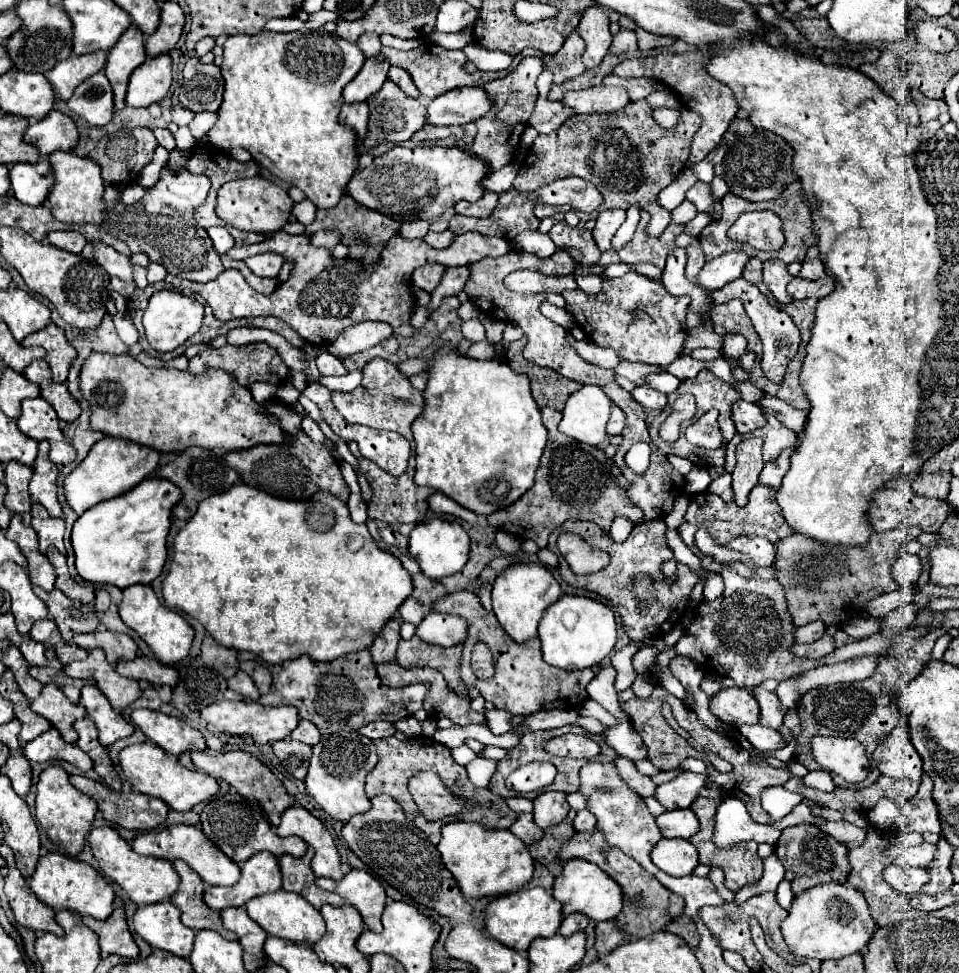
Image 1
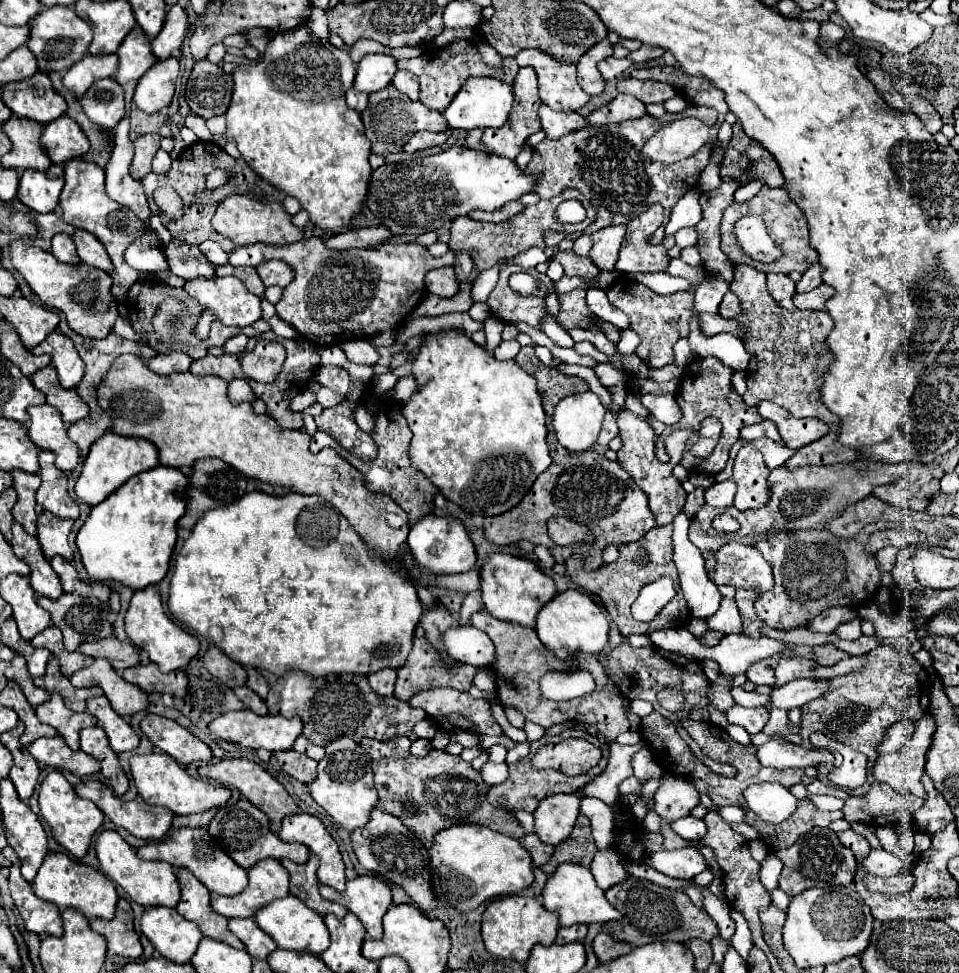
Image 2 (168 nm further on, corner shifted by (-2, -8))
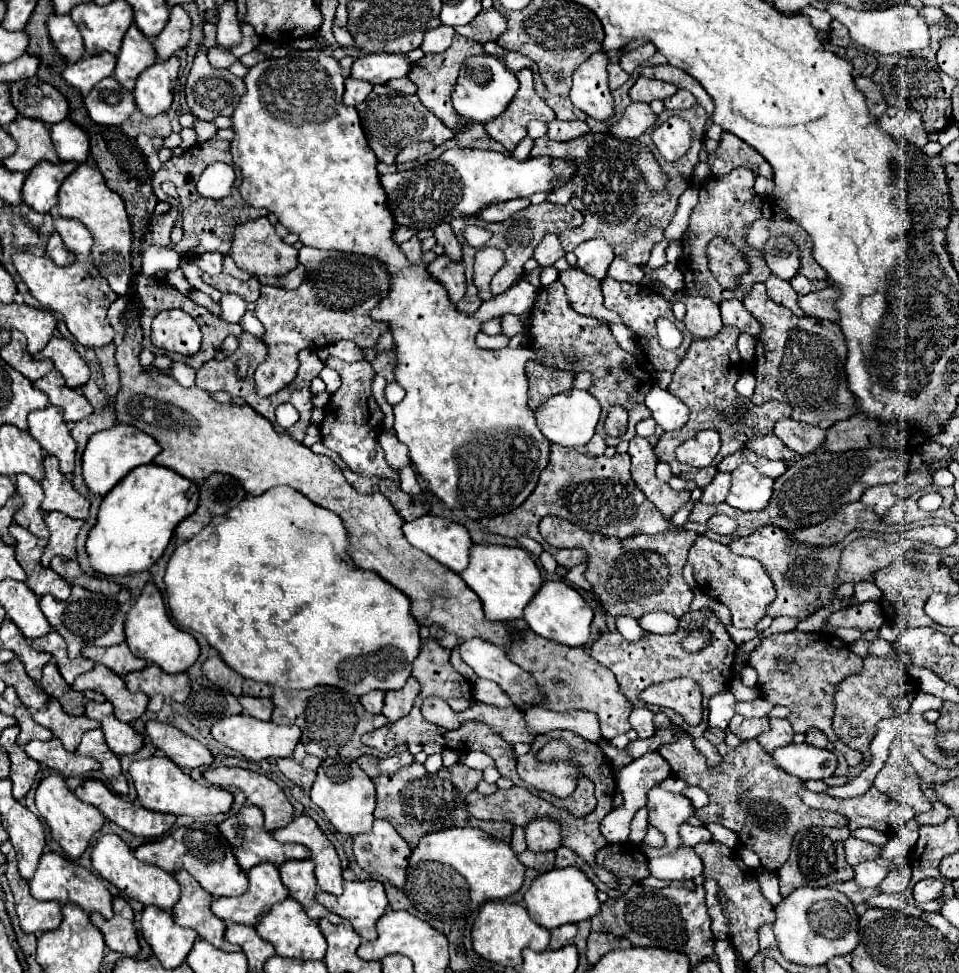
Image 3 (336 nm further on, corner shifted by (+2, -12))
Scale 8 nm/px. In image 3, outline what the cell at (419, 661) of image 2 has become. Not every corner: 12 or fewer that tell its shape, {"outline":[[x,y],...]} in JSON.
{"outline":[[415,678],[385,694],[383,716],[389,724],[407,716],[419,694]]}

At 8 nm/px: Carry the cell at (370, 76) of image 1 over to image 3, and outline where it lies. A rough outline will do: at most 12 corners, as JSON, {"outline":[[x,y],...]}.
{"outline":[[365,54],[351,76],[387,84],[411,70],[405,54]]}

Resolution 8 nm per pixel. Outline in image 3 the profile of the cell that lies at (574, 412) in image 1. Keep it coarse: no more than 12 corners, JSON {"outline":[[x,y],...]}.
{"outline":[[589,392],[551,396],[537,408],[553,444],[577,448],[593,438],[601,406]]}

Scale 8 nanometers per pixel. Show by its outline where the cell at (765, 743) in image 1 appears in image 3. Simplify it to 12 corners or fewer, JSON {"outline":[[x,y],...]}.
{"outline":[[789,744],[773,760],[801,782],[831,778],[837,756]]}

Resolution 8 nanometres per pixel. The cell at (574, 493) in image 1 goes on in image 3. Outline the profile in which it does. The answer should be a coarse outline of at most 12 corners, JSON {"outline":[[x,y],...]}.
{"outline":[[551,446],[535,492],[493,534],[537,540],[543,516],[615,538],[681,530],[635,486],[629,454]]}

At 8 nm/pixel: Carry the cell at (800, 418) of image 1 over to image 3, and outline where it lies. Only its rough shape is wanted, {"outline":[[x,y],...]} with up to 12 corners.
{"outline":[[783,418],[775,436],[805,456],[825,444],[825,430]]}

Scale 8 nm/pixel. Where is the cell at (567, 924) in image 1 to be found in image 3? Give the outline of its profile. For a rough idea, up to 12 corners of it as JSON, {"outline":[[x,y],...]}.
{"outline":[[577,924],[551,930],[549,948],[557,950],[571,944]]}

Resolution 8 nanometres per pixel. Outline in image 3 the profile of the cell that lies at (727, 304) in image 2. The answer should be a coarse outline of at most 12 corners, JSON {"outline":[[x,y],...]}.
{"outline":[[739,300],[719,304],[723,324],[759,336],[761,324]]}

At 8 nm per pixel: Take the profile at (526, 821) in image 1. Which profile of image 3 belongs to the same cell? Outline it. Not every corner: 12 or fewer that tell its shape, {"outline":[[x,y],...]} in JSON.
{"outline":[[555,852],[519,854],[521,864],[537,872],[555,868]]}

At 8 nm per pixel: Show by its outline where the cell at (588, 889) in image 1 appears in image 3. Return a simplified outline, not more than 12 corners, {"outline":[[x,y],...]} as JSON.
{"outline":[[553,868],[523,900],[547,930],[589,920],[601,908],[579,868]]}

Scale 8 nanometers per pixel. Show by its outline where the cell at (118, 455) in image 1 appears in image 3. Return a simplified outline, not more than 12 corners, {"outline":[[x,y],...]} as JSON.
{"outline":[[135,426],[97,432],[83,452],[83,478],[105,496],[161,446]]}

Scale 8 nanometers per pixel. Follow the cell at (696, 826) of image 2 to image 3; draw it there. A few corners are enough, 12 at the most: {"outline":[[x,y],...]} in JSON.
{"outline":[[683,824],[679,836],[685,846],[711,840],[705,826]]}

